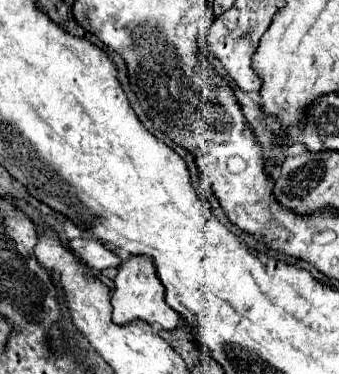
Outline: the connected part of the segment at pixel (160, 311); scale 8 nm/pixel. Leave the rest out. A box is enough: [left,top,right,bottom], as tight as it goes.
[111,256,179,330]

